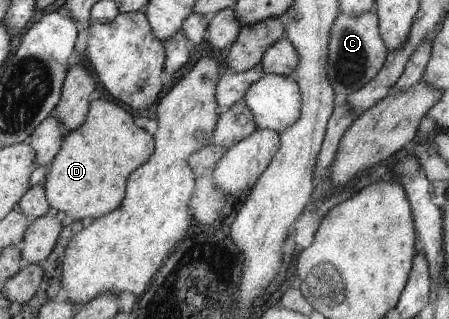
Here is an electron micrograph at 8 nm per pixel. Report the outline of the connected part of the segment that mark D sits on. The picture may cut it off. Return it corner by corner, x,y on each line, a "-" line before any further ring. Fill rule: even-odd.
104,97
97,98
91,104
91,110
88,111
87,122
82,127
75,128
74,131
69,131
64,135
62,150
50,164
50,171
45,176
44,185
32,186
31,190
20,199
18,210
32,220
44,216
50,210
50,206
66,213
76,221
81,221
87,216
97,219
107,215
118,208
122,204
122,200
126,198
127,180
132,171
142,167
151,159
155,152
154,141
154,136
148,134
146,130
134,126
134,118
124,106
120,106
112,100
105,100

